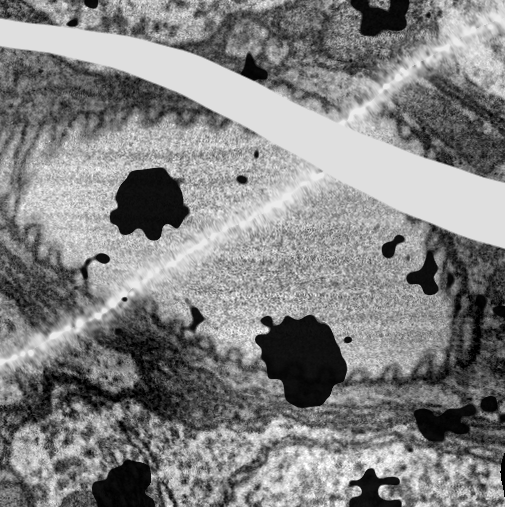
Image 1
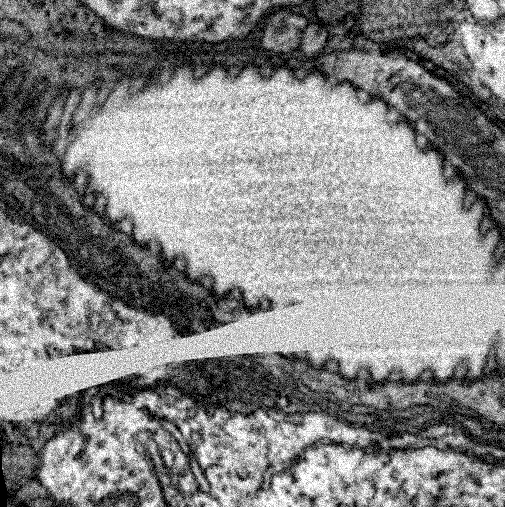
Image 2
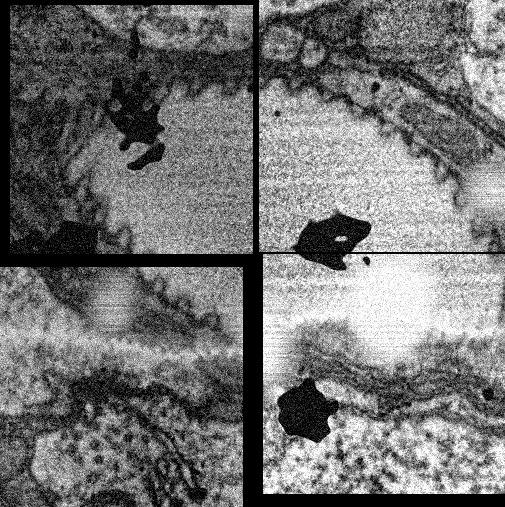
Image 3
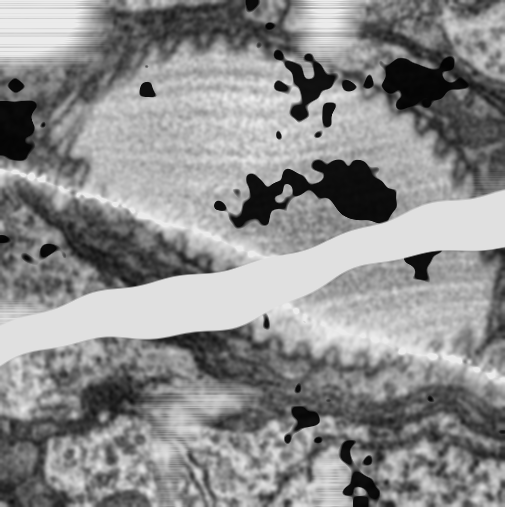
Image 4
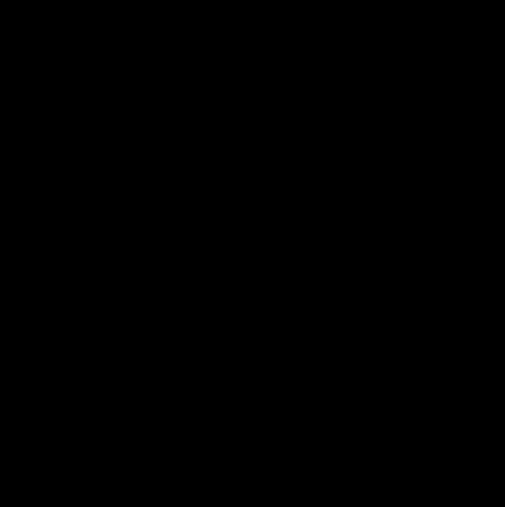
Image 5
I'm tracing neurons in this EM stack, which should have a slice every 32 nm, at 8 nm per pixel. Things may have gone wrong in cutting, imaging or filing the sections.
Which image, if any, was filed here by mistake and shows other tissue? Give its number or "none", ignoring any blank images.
none

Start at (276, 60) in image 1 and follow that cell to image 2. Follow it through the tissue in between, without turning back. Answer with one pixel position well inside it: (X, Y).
(315, 38)

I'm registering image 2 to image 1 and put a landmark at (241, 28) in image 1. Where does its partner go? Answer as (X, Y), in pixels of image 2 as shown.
(279, 19)

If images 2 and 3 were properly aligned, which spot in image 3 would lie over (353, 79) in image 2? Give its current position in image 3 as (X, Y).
(351, 96)

